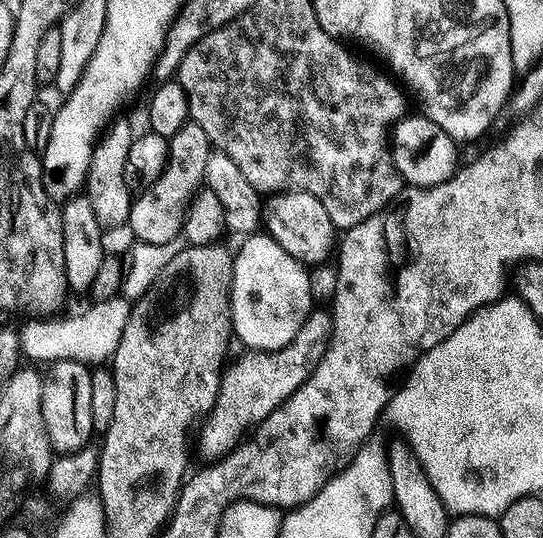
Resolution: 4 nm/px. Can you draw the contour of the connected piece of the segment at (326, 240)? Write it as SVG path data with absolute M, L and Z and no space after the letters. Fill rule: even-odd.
M280 191L272 194L271 199L265 203L265 231L271 238L277 241L277 245L281 245L281 249L285 249L285 253L289 253L294 259L299 260L304 265L323 265L326 264L327 258L332 258L333 252L337 247L337 229L333 225L333 221L329 221L329 213L325 213L325 205L321 205L321 201L317 201L317 197L313 197L313 193L305 193L304 191Z

